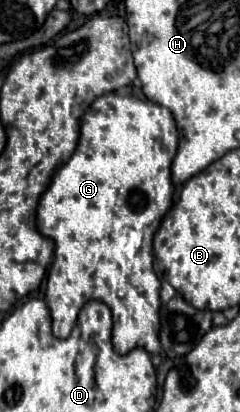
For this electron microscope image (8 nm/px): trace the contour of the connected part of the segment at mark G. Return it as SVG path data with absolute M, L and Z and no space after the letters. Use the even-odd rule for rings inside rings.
M107 94L97 98L89 110L85 112L83 120L81 120L81 138L79 138L79 146L75 150L75 154L71 156L71 160L55 174L55 178L51 180L51 186L47 188L47 192L41 196L39 200L39 208L37 208L37 228L43 236L49 236L55 240L55 260L51 264L49 270L49 278L47 278L47 306L53 318L53 336L55 338L67 338L79 310L83 308L83 304L87 300L101 300L111 308L113 319L112 328L112 345L117 354L127 354L133 348L143 346L149 354L157 354L161 358L165 358L163 354L163 346L159 346L159 310L161 310L161 282L155 276L153 270L153 252L151 252L151 242L153 242L153 234L159 228L159 222L163 220L163 216L167 214L167 210L171 210L173 206L173 194L175 194L175 186L171 180L171 162L173 156L177 152L177 142L179 142L179 132L175 126L175 118L173 114L165 108L159 106L155 102L149 100L139 100L133 96L119 96L119 94Z

